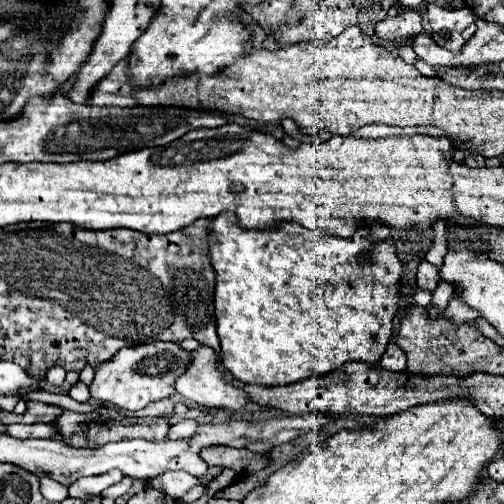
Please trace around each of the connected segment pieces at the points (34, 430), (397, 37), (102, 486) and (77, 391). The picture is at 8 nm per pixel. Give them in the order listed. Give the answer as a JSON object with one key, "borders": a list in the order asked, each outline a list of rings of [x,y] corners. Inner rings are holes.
{"borders":[[[[35,423],[35,425],[9,425],[9,435],[15,439],[39,439],[39,437],[49,437],[49,439],[61,439],[57,429],[49,423]]],[[[405,9],[397,17],[383,19],[375,25],[375,35],[387,43],[409,43],[413,35],[421,33],[421,15],[419,11]]],[[[109,471],[109,473],[99,475],[99,477],[87,477],[87,479],[75,481],[75,483],[69,487],[69,495],[87,503],[89,497],[99,495],[99,493],[105,491],[107,487],[119,483],[121,479],[123,479],[123,473],[121,473],[121,471]]],[[[78,381],[77,385],[71,387],[69,396],[79,403],[85,403],[91,397],[88,386],[81,381]]]]}

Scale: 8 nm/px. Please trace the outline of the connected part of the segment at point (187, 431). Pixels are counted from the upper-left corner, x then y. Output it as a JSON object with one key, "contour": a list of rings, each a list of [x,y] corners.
{"contour":[[[181,419],[179,423],[169,427],[167,435],[169,435],[169,439],[185,439],[197,431],[197,425],[199,423],[195,419]]]}

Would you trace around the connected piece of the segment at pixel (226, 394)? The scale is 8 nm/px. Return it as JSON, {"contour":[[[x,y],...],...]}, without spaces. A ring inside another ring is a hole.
{"contour":[[[199,347],[191,355],[193,359],[189,367],[173,385],[177,393],[207,409],[241,411],[245,403],[249,403],[241,389],[223,381],[221,371],[217,369],[215,353],[209,347]]]}

